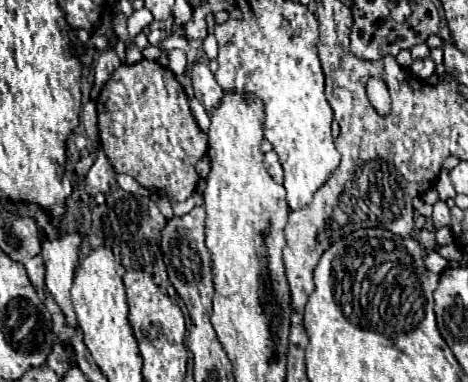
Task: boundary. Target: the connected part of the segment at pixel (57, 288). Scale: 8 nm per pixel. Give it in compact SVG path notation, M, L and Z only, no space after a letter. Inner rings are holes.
M74 231L58 239L44 239L42 241L42 259L46 269L46 287L58 307L66 317L66 325L76 329L76 313L72 311L70 301L70 287L74 269L78 265L78 251L84 241L84 235Z

